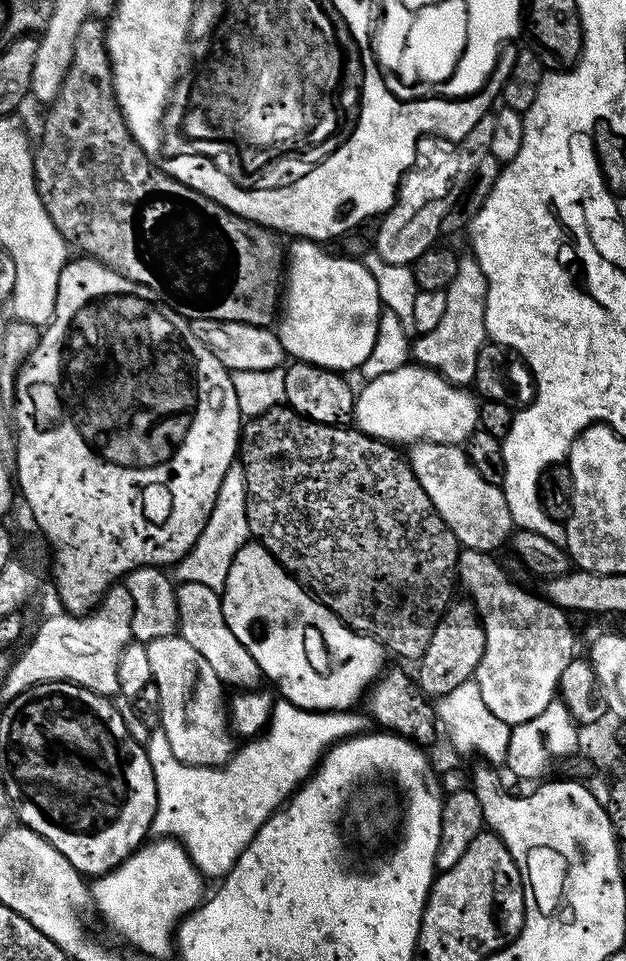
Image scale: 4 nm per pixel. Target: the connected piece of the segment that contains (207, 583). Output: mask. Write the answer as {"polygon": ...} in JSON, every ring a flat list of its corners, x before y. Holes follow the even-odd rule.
{"polygon":[[221,494,210,510,208,521,202,529,200,537,193,548,185,554,180,563,175,565,174,576,181,585,195,586,200,590,223,593,226,574,230,570,230,562,234,554,243,544,249,543,250,533,246,518,246,502,243,495,227,496],[180,579,180,580,179,580]]}

